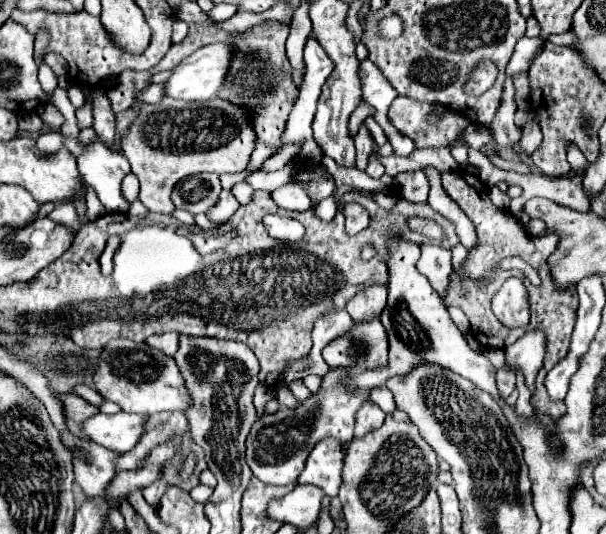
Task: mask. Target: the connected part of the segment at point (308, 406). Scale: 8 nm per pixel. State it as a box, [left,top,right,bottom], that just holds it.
[246,368,366,486]

